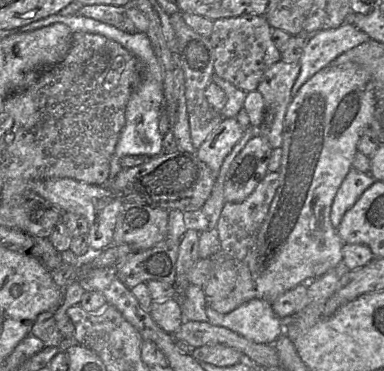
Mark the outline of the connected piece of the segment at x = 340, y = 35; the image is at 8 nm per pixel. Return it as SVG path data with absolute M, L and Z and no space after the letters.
M348 22L337 28L318 31L303 49L299 61L300 72L292 87L291 97L293 98L315 73L331 65L339 55L368 40L368 34Z

